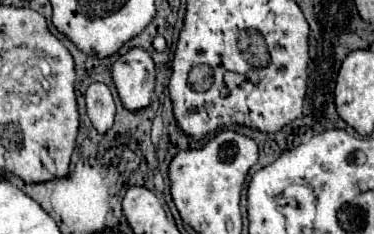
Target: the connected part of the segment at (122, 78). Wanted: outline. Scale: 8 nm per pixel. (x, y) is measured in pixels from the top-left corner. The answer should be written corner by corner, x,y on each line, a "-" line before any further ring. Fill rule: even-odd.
133,48
119,56
111,68
111,76
127,110
137,112
151,104
155,88
155,64
145,50

